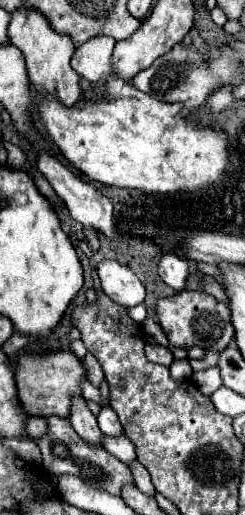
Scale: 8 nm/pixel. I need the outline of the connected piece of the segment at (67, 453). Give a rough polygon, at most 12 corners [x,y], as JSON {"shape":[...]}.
{"shape":[[48,416],[36,444],[52,474],[120,496],[130,468]]}

